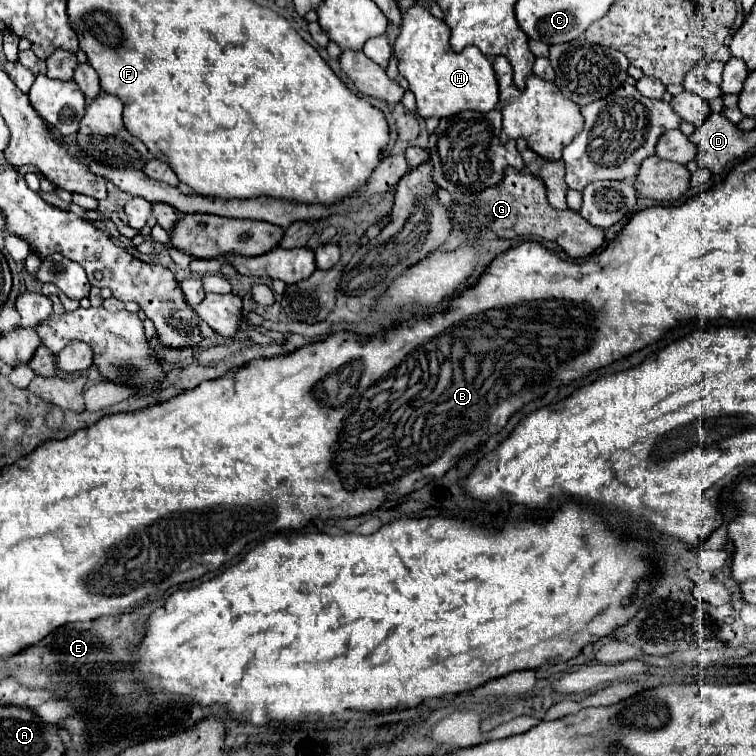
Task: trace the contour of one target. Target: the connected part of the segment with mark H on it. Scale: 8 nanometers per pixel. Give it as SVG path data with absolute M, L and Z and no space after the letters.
M414 5L402 11L402 29L394 41L394 57L398 59L400 75L410 83L410 91L416 97L418 115L426 119L426 117L450 117L466 109L482 111L482 113L492 111L498 103L498 83L494 77L492 63L488 61L486 55L478 51L478 47L466 47L462 53L454 53L448 39L450 39L450 29L440 19L430 15L428 9Z

